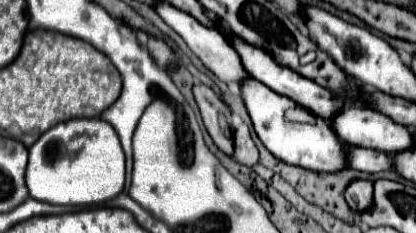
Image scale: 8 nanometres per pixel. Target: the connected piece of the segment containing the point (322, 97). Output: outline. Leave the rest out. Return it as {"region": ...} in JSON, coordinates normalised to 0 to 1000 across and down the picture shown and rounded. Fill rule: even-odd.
{"region":[[[558,133],[543,150],[543,167],[548,167],[548,185],[572,219],[587,296],[596,296],[596,322],[611,330],[611,339],[620,339],[620,348],[630,348],[635,365],[644,365],[644,373],[659,382],[663,399],[707,425],[721,459],[731,459],[731,468],[740,468],[745,485],[755,485],[755,494],[764,494],[764,502],[779,502],[779,511],[798,502],[798,485],[808,485],[808,468],[827,468],[827,442],[822,442],[813,416],[803,416],[788,382],[760,365],[760,348],[745,348],[740,330],[726,330],[721,313],[707,313],[702,296],[692,296],[692,288],[683,288],[683,279],[668,279],[668,270],[659,262],[659,245],[654,245],[649,227],[639,227],[635,210],[606,202],[601,185],[591,185],[591,176],[582,176],[577,159],[567,159]]]}

